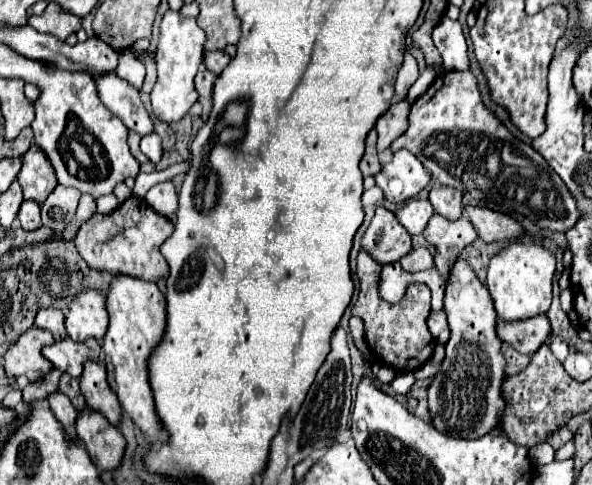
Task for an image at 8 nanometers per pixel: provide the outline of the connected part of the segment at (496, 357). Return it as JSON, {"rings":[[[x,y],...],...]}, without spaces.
{"rings":[[[457,259],[457,263],[451,269],[451,275],[447,279],[445,287],[445,313],[451,329],[451,337],[445,345],[447,353],[441,363],[441,371],[433,377],[431,385],[427,387],[427,397],[429,397],[429,411],[431,411],[431,423],[437,431],[457,437],[457,439],[477,439],[483,437],[485,433],[493,431],[499,421],[501,413],[505,409],[501,385],[505,381],[505,357],[501,351],[501,339],[497,337],[497,313],[493,309],[491,295],[487,287],[477,279],[473,269],[463,261]]]}

